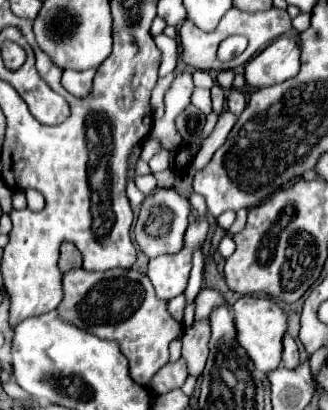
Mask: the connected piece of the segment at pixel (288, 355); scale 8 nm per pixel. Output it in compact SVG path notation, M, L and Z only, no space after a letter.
M289 332L283 336L283 364L287 368L295 368L299 364L297 344L295 344L295 340L293 340L293 336Z

